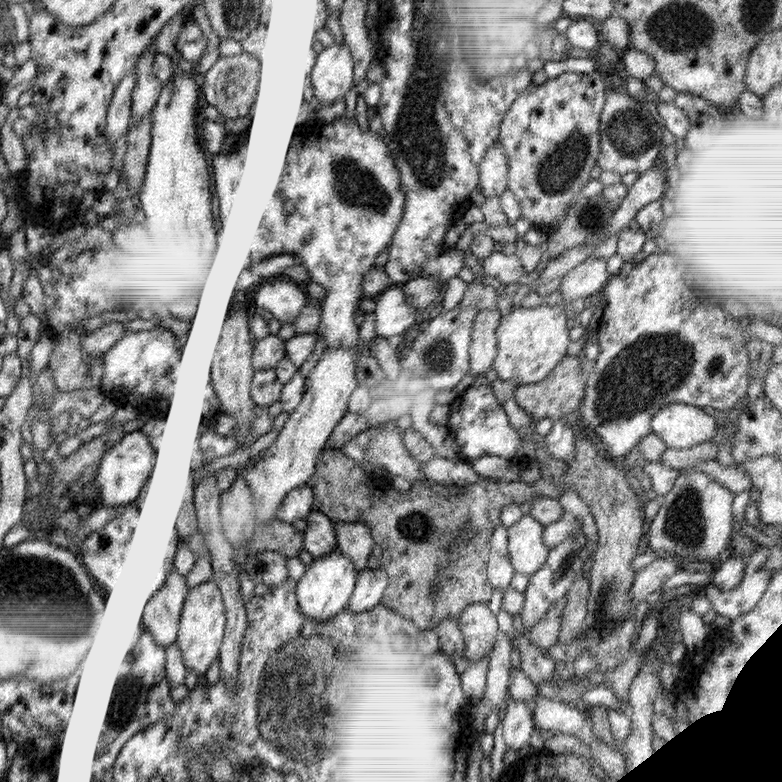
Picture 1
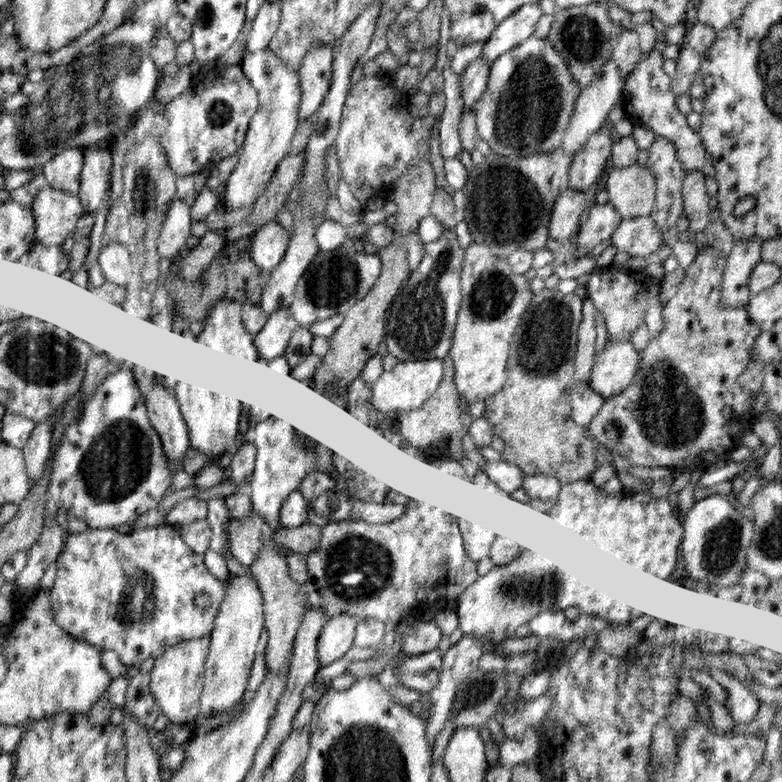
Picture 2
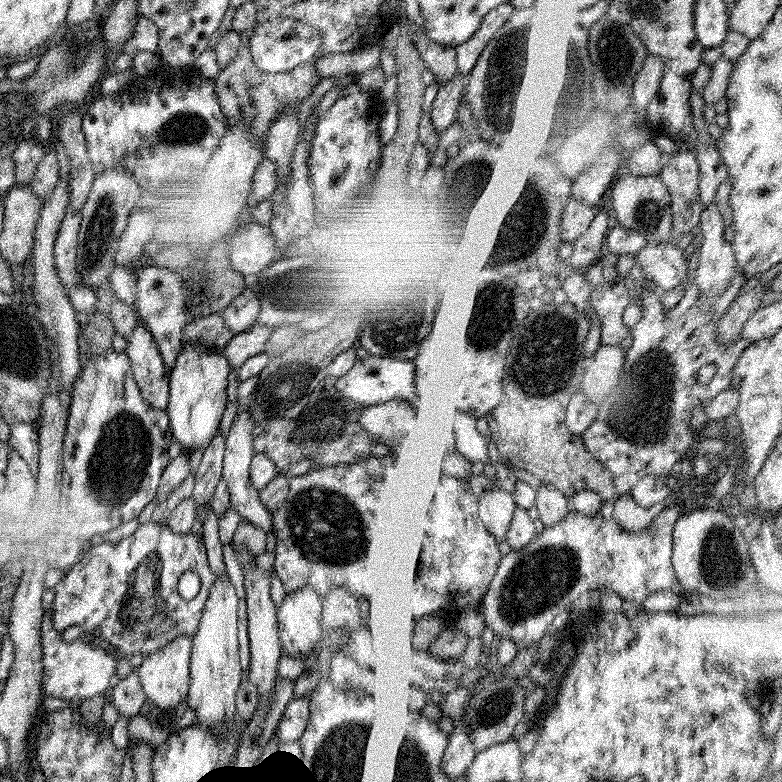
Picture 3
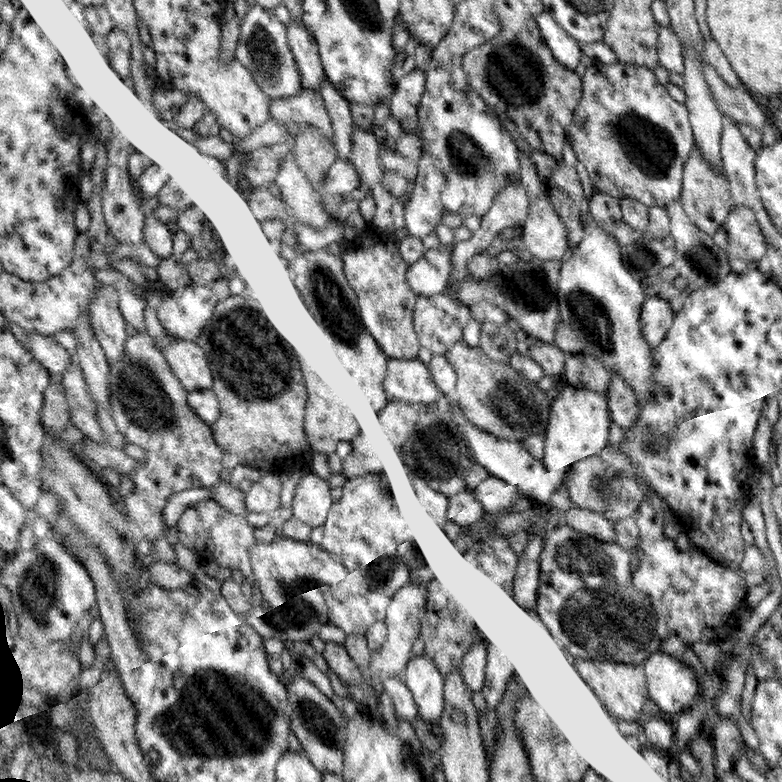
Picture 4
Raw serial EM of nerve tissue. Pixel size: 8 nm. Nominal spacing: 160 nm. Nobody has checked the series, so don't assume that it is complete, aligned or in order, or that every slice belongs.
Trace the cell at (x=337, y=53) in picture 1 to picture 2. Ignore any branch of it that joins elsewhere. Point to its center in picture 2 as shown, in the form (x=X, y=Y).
(x=267, y=141)

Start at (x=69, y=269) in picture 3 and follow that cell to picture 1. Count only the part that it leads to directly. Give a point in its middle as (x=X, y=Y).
(x=143, y=371)

